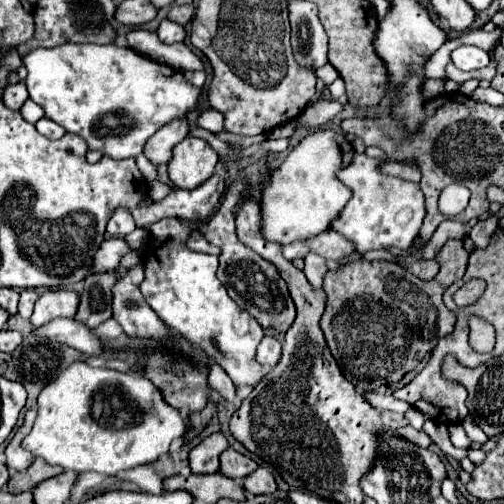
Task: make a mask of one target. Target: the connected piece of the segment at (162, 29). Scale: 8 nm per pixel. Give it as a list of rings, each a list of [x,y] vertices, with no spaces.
[[[165,19],[165,21],[161,21],[161,25],[157,29],[157,35],[165,43],[177,43],[177,41],[183,41],[185,39],[185,29],[181,25]]]

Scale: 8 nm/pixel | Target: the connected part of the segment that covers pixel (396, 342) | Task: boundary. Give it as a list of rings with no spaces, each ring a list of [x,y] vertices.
[[[449,239],[439,249],[439,267],[441,269],[439,269],[439,275],[431,281],[423,281],[391,261],[357,259],[353,263],[339,267],[337,271],[325,273],[323,289],[327,293],[327,303],[325,303],[325,313],[321,315],[321,329],[325,333],[325,341],[335,357],[335,361],[339,363],[343,375],[355,385],[355,389],[365,393],[365,391],[375,391],[377,387],[383,387],[383,385],[385,387],[395,385],[405,373],[415,369],[427,353],[433,351],[433,347],[437,345],[437,339],[449,335],[453,331],[457,317],[453,311],[449,311],[443,305],[441,295],[445,293],[445,289],[451,283],[455,283],[457,279],[463,277],[467,259],[469,259],[469,255],[463,249],[463,241]]]

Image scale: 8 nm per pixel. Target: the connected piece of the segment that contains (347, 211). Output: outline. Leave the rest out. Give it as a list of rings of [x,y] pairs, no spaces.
[[[355,153],[351,163],[337,171],[337,179],[351,189],[351,199],[331,221],[331,229],[341,233],[355,245],[355,253],[367,253],[373,249],[399,247],[407,249],[419,235],[425,217],[425,199],[417,183],[403,181],[399,177],[383,175],[379,171],[379,159],[371,159],[365,153]]]

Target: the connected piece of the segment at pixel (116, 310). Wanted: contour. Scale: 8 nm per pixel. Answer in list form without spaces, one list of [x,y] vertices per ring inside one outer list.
[[[143,265],[131,267],[113,285],[113,319],[123,327],[129,337],[165,341],[177,335],[157,319],[155,311],[147,305],[139,291],[143,281]]]

